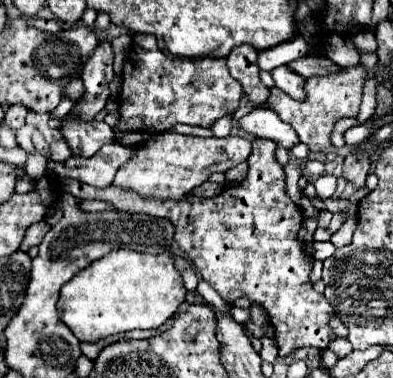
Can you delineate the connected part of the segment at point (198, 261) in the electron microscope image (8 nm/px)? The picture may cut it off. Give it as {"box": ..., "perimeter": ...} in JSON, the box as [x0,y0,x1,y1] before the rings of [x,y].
{"box":[61,139,337,357],"perimeter":[[[253,139],[253,151],[247,159],[247,177],[237,185],[227,185],[219,195],[209,199],[195,195],[179,201],[137,197],[137,193],[117,189],[115,185],[95,189],[73,179],[61,181],[61,187],[79,201],[99,199],[123,213],[145,213],[169,219],[175,225],[175,241],[201,277],[229,303],[237,297],[249,297],[253,303],[261,305],[269,315],[269,323],[275,327],[279,357],[289,357],[301,347],[327,349],[337,335],[329,325],[335,315],[333,307],[323,293],[311,287],[311,257],[301,249],[297,239],[303,213],[287,195],[283,165],[275,161],[275,149],[277,145],[273,145],[273,141]]]}

